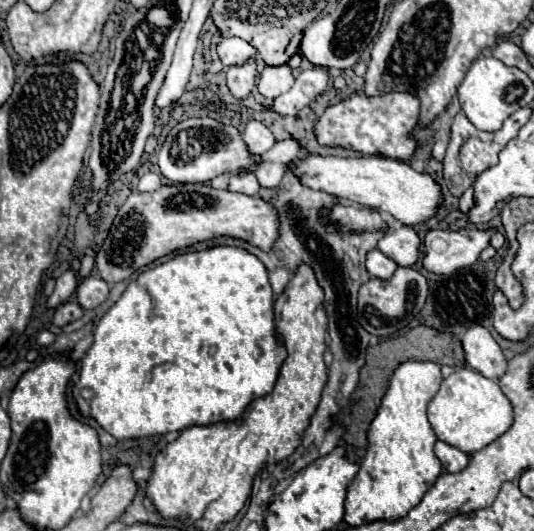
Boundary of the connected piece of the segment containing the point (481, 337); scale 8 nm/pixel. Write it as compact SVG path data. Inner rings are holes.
M482 325L470 327L460 341L464 347L466 363L474 371L482 373L488 379L498 379L504 375L508 363L502 355L502 349L492 339L492 335L486 327L482 327Z

